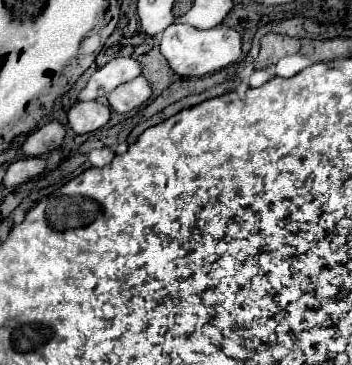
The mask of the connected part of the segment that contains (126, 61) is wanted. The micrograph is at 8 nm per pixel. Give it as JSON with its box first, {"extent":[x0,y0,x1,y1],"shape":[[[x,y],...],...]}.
{"extent":[79,57,141,101],"shape":[[[117,57],[111,59],[105,67],[101,67],[85,85],[85,89],[79,93],[81,101],[93,101],[99,99],[103,95],[107,95],[109,91],[113,91],[117,85],[127,83],[135,77],[141,75],[141,63],[133,57]]]}

